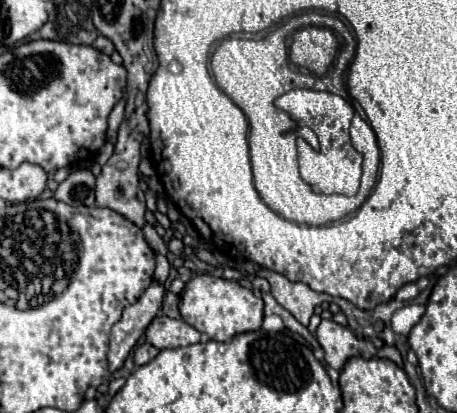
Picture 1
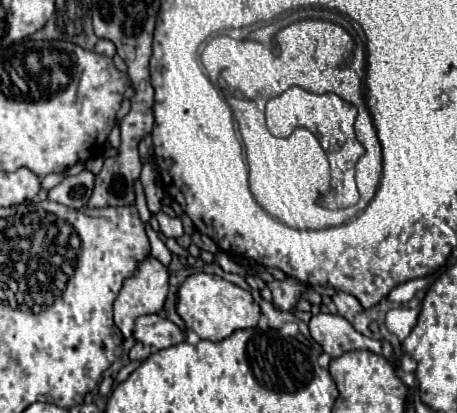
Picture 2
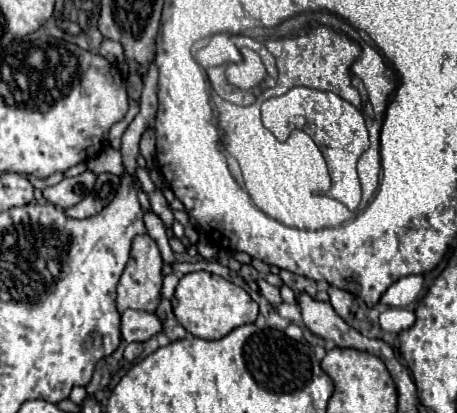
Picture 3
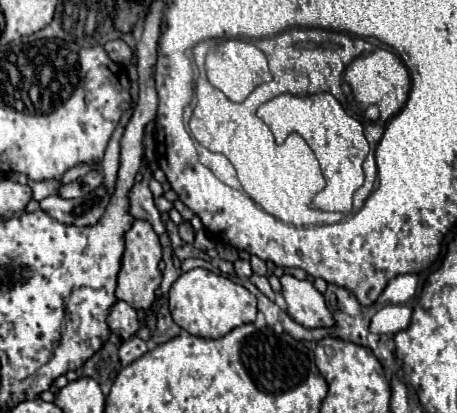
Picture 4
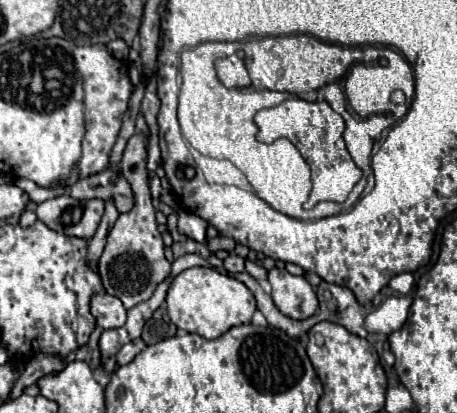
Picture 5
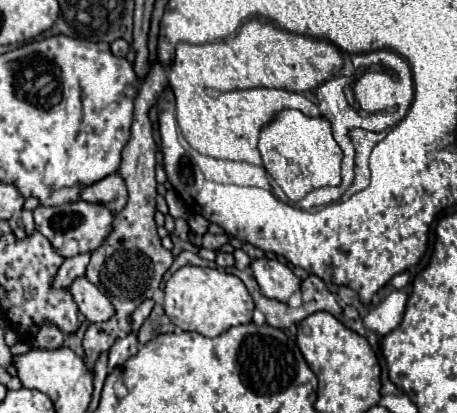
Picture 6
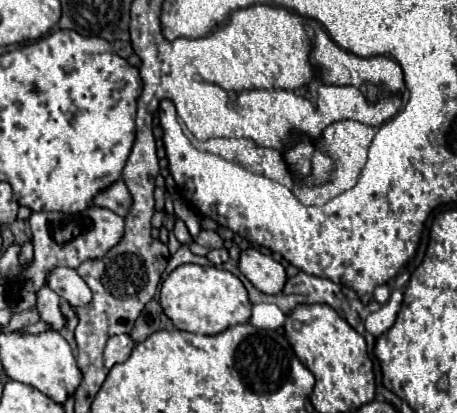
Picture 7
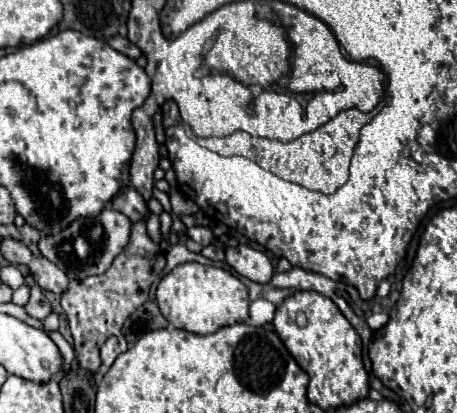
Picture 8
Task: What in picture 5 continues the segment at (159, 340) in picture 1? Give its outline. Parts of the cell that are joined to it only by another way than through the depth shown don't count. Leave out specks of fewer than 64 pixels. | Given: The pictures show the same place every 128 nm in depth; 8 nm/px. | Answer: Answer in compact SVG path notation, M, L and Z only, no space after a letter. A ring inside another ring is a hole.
M100 294L92 298L92 314L96 316L98 326L108 330L108 328L122 328L126 324L128 310L116 296Z

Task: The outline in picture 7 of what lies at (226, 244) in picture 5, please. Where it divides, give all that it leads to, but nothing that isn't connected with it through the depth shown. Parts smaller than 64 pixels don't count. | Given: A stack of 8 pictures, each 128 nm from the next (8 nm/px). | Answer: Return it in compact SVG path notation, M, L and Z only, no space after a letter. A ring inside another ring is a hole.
M202 230L202 232L198 234L196 242L202 244L202 246L206 246L206 248L210 248L210 250L214 250L214 248L222 248L222 244L224 244L222 238L220 238L216 232L212 232L212 230Z

